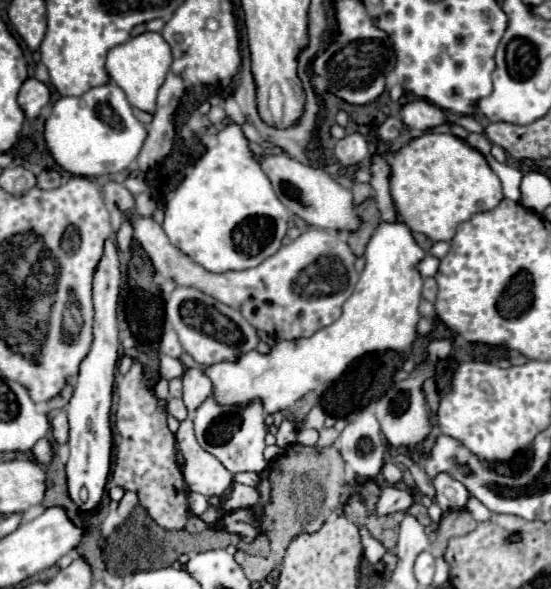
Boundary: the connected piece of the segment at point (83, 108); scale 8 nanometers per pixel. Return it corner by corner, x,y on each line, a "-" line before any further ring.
114,82
90,88
78,98
58,98
44,124
44,140
58,166
86,178
126,170
136,160
144,138
144,126
134,118
132,106

